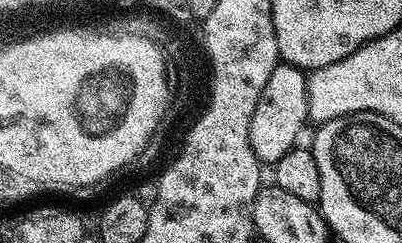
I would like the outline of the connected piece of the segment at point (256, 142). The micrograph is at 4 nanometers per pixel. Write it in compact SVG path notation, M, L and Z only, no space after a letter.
M278 65L263 89L249 126L249 143L262 164L276 165L287 152L293 150L298 142L297 134L300 133L305 118L308 120L310 115L306 72L299 67Z

